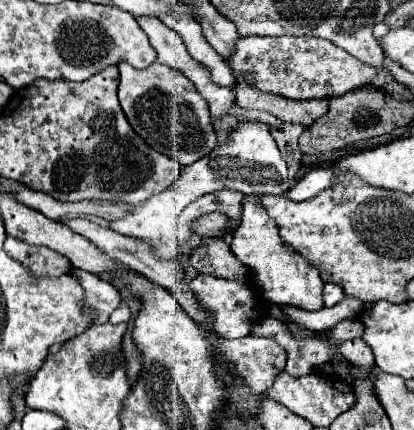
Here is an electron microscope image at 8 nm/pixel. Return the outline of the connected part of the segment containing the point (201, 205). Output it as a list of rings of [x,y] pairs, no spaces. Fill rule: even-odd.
[[[216,191],[210,195],[202,195],[200,199],[196,199],[190,203],[180,214],[179,228],[180,233],[177,235],[179,243],[186,242],[190,236],[191,225],[200,215],[211,212],[221,212],[230,217],[228,223],[232,223],[232,229],[226,235],[220,235],[222,241],[230,241],[232,233],[236,231],[238,223],[240,223],[240,213],[242,213],[242,193],[238,191]]]

